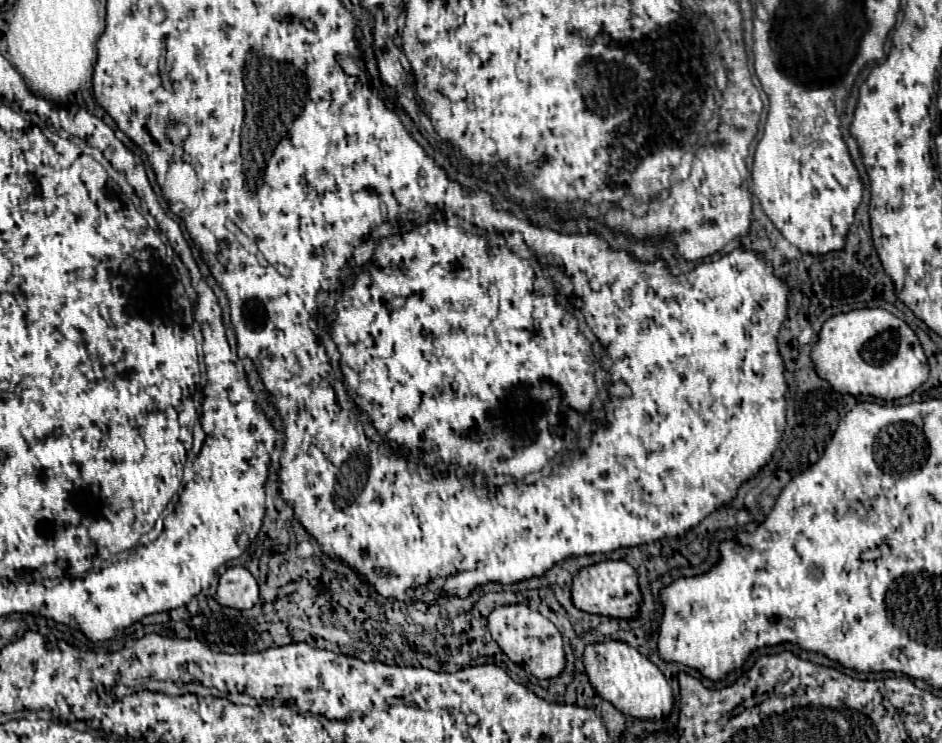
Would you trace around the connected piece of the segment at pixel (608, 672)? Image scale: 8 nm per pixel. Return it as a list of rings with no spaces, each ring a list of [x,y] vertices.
[[[608,640],[608,642],[594,642],[588,644],[582,656],[586,674],[594,690],[614,704],[620,712],[634,716],[634,718],[662,718],[670,714],[674,698],[672,688],[666,682],[664,674],[654,666],[646,656],[642,656],[636,648],[622,640]]]

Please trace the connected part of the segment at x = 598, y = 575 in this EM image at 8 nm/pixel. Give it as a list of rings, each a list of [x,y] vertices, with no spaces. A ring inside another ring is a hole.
[[[604,560],[592,566],[580,568],[572,582],[572,602],[578,610],[600,616],[614,618],[632,618],[638,612],[638,602],[642,600],[638,590],[638,576],[634,568],[624,560]]]

